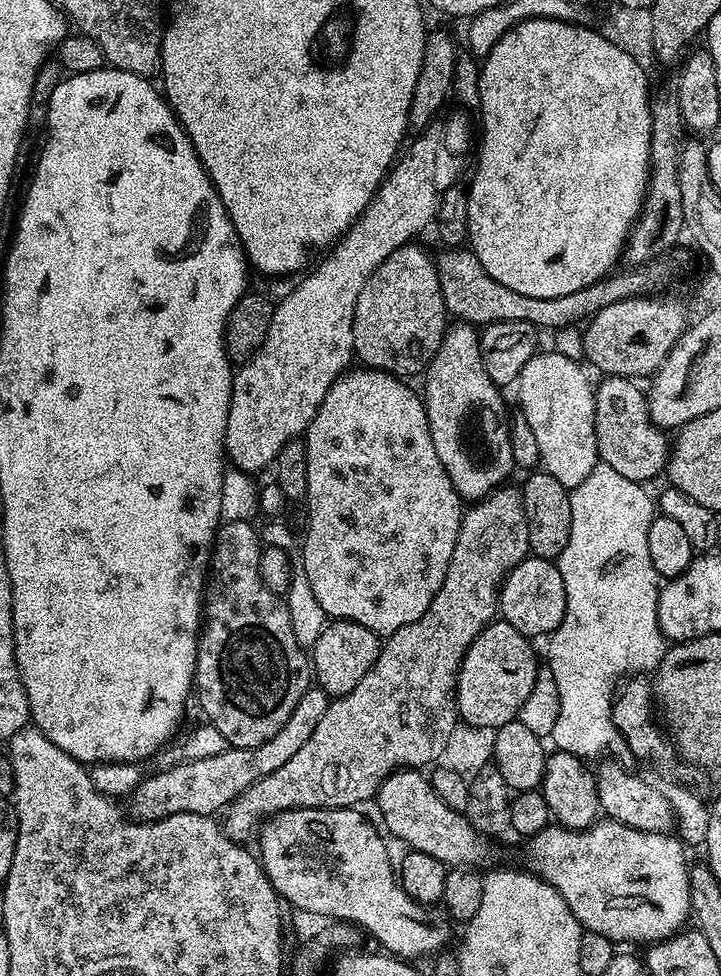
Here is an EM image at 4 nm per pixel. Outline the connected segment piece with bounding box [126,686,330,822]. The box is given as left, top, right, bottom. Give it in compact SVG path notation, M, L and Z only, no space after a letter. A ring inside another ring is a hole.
M310 686L306 694L302 694L294 714L286 718L286 726L282 726L282 730L278 730L274 738L262 742L262 746L228 746L222 754L197 760L182 760L173 763L173 768L166 768L154 776L147 775L127 797L126 804L129 804L127 807L130 812L132 807L131 815L141 822L161 820L183 812L215 817L254 782L274 774L274 770L279 770L284 763L290 762L290 758L294 758L294 754L298 754L298 750L302 750L302 746L306 746L306 741L313 736L318 722L322 722L322 717L326 714L329 703L330 697L323 688Z

